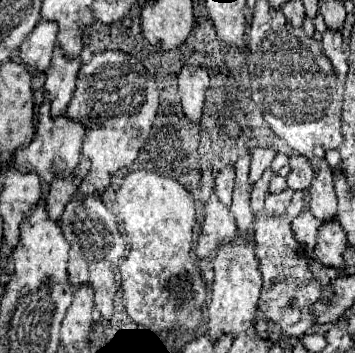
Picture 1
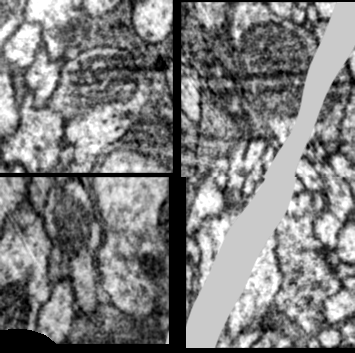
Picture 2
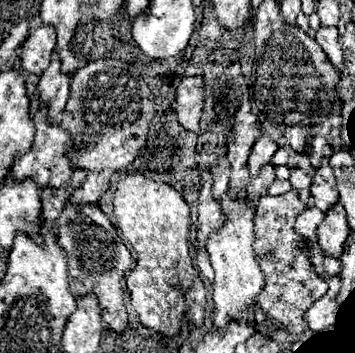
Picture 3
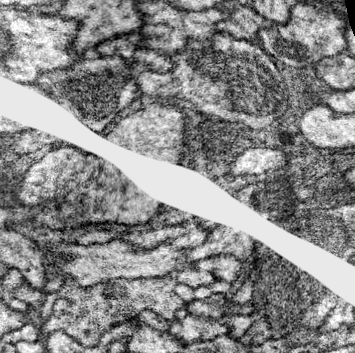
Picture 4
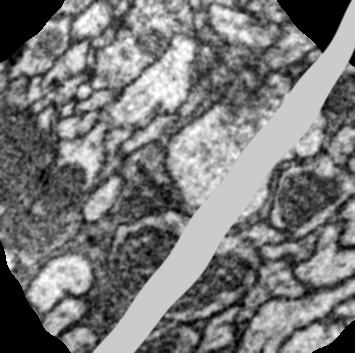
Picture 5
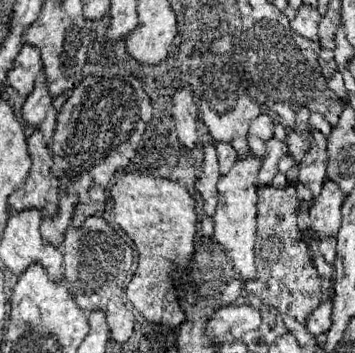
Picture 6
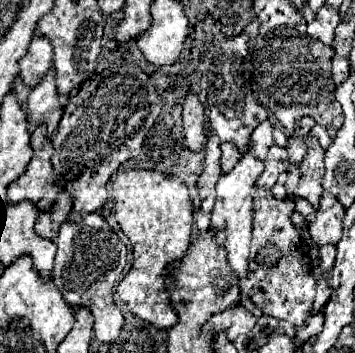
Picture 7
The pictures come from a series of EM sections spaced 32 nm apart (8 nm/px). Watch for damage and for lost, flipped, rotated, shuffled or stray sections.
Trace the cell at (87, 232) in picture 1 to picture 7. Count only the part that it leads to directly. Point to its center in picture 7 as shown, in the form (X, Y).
(91, 257)

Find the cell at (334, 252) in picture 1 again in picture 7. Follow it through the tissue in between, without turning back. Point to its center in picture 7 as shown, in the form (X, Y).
(327, 225)

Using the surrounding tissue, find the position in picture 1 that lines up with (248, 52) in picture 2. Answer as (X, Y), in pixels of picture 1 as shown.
(264, 56)

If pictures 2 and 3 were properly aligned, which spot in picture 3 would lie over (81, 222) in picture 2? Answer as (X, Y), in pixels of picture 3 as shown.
(104, 241)

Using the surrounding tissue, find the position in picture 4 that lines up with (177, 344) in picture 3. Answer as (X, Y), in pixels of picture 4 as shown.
(8, 205)

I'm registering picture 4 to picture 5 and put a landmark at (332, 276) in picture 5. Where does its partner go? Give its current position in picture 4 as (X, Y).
(98, 0)

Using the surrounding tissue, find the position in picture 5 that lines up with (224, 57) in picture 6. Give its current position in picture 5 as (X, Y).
(41, 205)

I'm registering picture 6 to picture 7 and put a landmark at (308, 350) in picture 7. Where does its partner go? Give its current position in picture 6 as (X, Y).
(317, 347)

